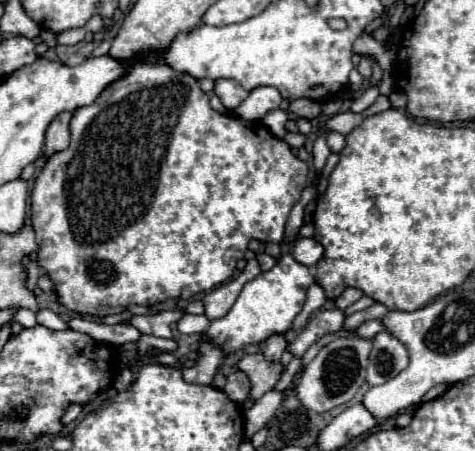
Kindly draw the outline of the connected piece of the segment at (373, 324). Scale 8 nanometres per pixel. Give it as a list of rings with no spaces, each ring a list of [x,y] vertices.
[[[371,320],[363,323],[356,331],[356,335],[362,338],[372,338],[374,335],[384,330],[380,320]]]

